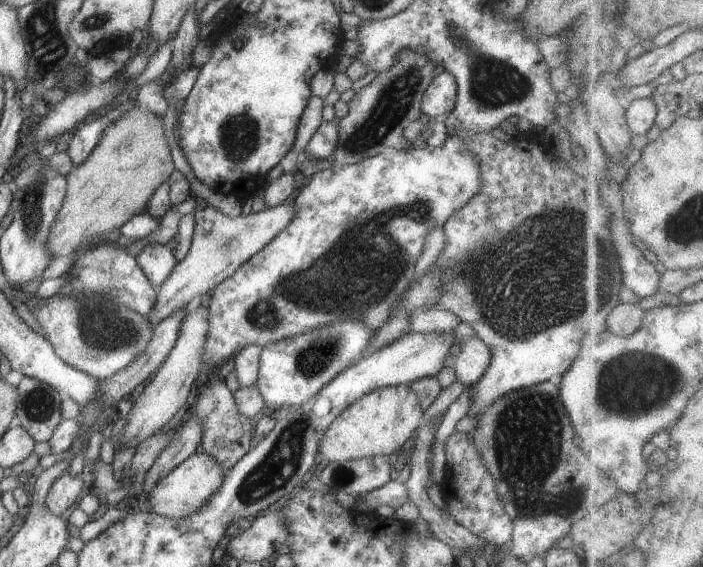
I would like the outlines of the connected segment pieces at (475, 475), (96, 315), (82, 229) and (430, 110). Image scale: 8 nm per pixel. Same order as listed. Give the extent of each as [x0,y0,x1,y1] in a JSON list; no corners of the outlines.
[[440,431,513,549],[28,292,154,381],[47,107,174,260],[420,72,457,120]]

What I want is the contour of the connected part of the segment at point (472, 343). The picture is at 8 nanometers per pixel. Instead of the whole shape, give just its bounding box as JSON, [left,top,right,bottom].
[450,336,491,387]

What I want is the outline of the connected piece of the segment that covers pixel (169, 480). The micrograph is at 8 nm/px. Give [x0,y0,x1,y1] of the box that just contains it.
[141,453,226,519]

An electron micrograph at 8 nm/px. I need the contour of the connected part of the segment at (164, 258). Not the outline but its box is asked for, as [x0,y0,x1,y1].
[136,242,177,288]

